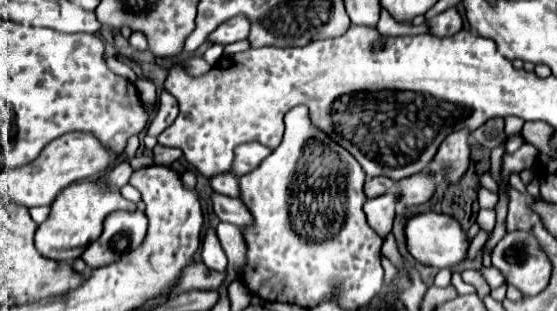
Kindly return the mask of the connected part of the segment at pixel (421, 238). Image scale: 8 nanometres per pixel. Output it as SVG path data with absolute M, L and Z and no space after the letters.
M421 212L407 218L405 242L407 242L409 254L417 262L425 266L435 266L435 268L451 268L459 264L467 256L467 248L469 248L469 244L465 242L465 230L461 228L461 224L455 218L439 212Z

